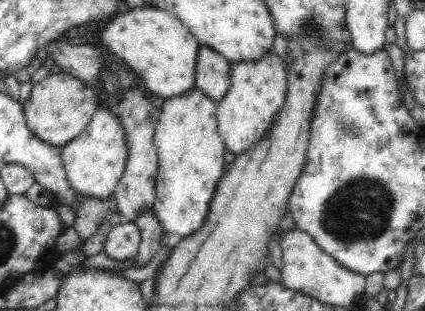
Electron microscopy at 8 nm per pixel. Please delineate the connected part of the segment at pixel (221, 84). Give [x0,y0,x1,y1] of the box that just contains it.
[195,45,229,103]

